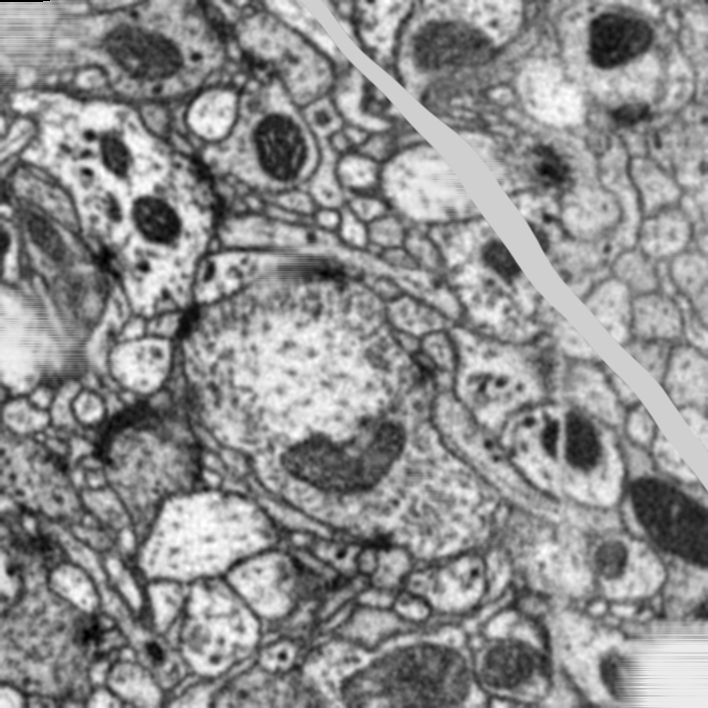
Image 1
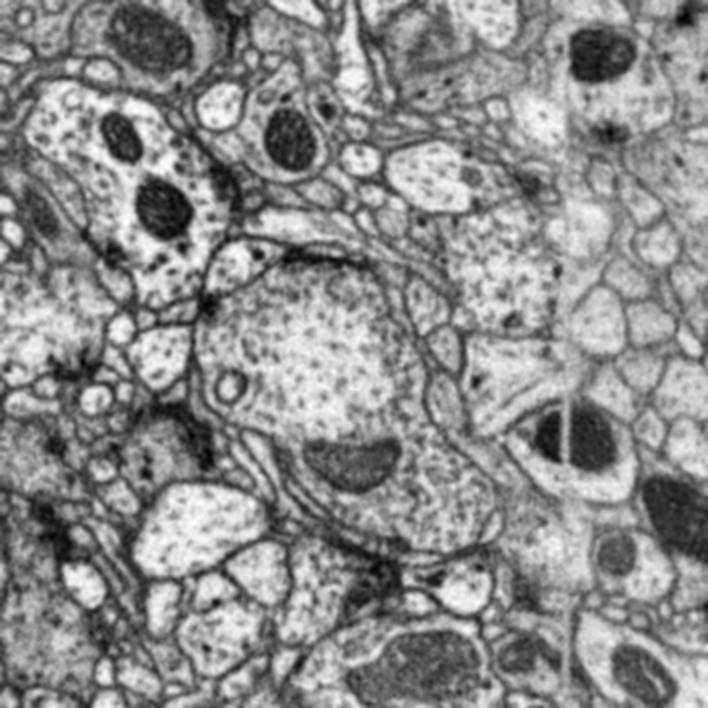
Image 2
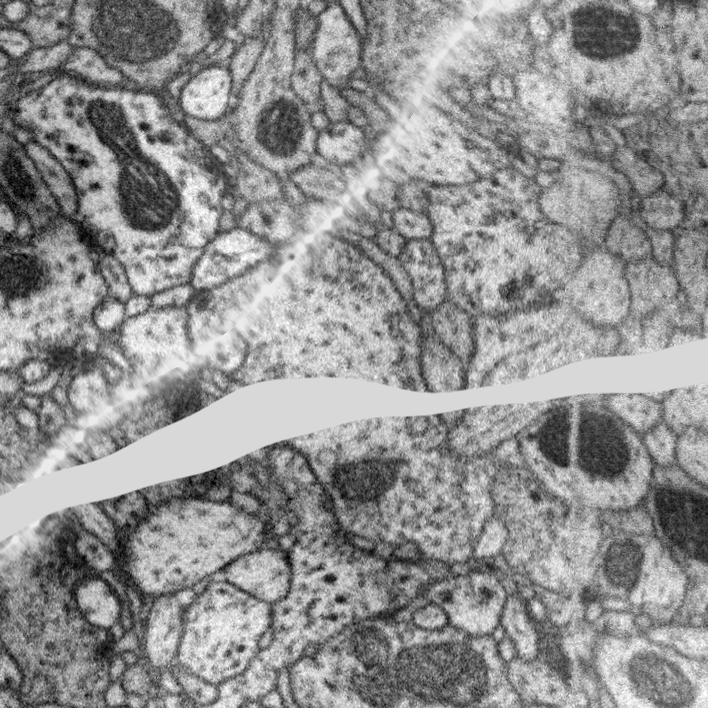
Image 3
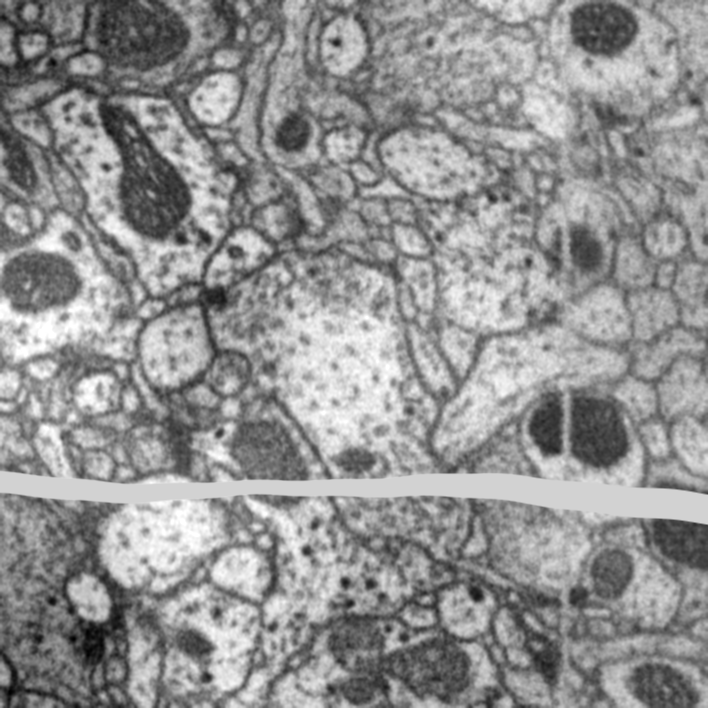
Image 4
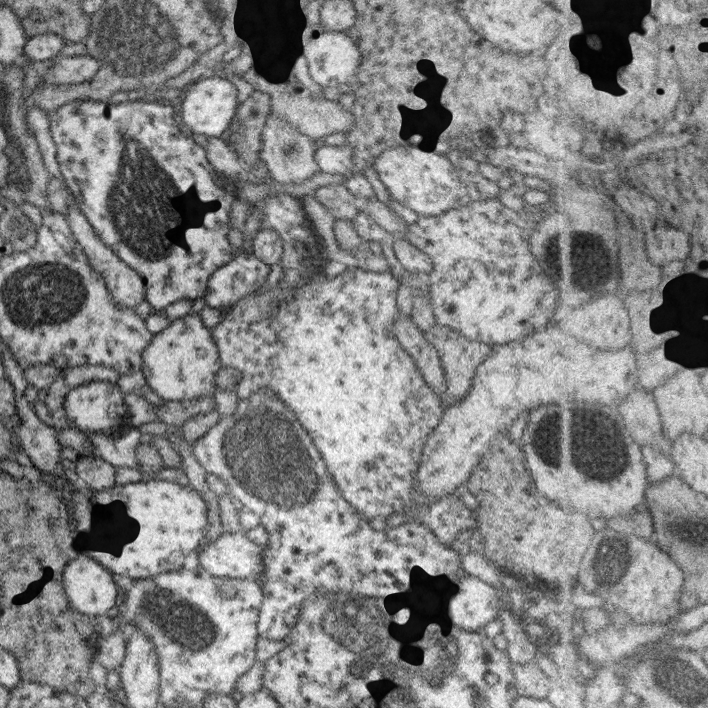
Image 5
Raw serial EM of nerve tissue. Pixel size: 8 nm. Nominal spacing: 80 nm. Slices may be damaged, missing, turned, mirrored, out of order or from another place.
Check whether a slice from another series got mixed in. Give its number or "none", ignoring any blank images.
none

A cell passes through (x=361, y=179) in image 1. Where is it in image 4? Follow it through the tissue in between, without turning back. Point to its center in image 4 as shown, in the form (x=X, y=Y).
(x=344, y=145)

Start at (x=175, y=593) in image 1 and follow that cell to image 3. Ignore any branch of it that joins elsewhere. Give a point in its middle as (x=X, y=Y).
(x=163, y=626)

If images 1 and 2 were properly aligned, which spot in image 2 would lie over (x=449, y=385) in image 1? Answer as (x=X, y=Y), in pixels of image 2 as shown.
(x=451, y=383)

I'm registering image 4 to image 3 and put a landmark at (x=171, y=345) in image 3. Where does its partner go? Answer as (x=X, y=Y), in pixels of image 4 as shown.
(x=182, y=349)

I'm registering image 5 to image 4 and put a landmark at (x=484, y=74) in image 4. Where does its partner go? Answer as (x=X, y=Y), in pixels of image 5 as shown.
(x=483, y=97)

